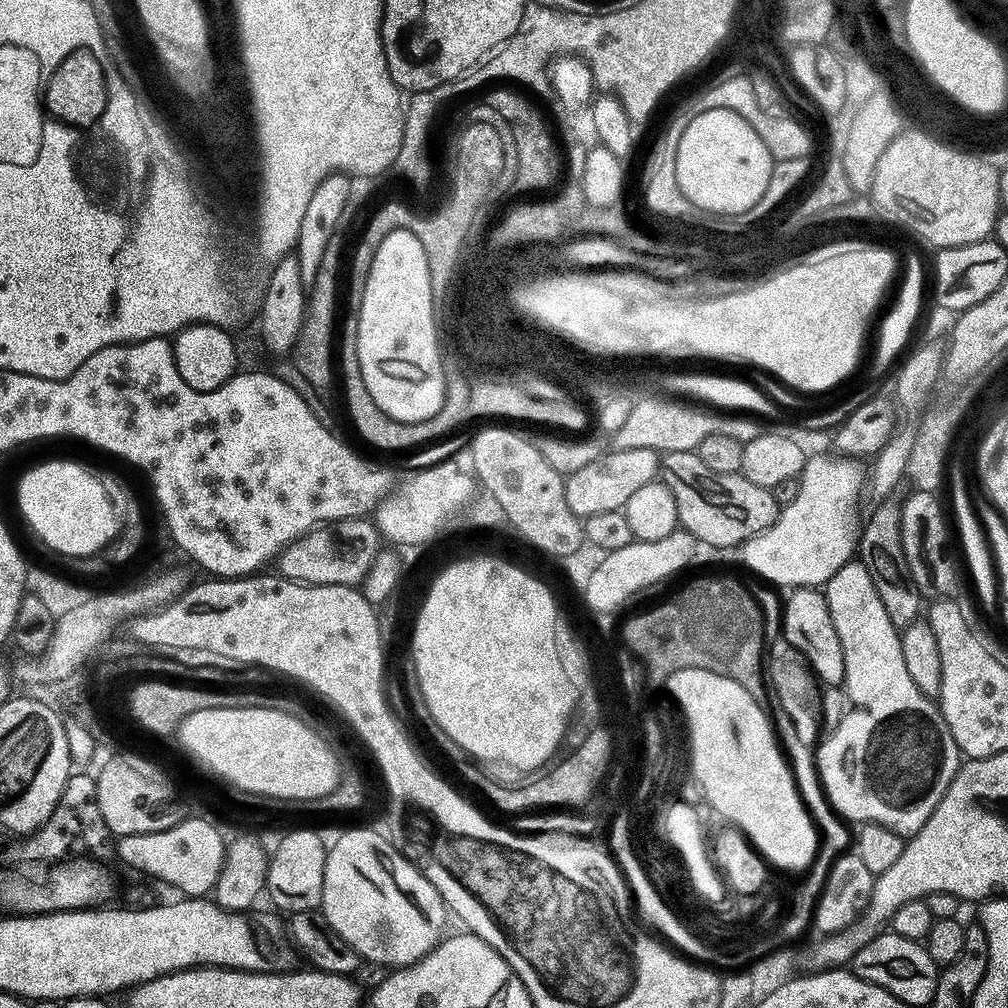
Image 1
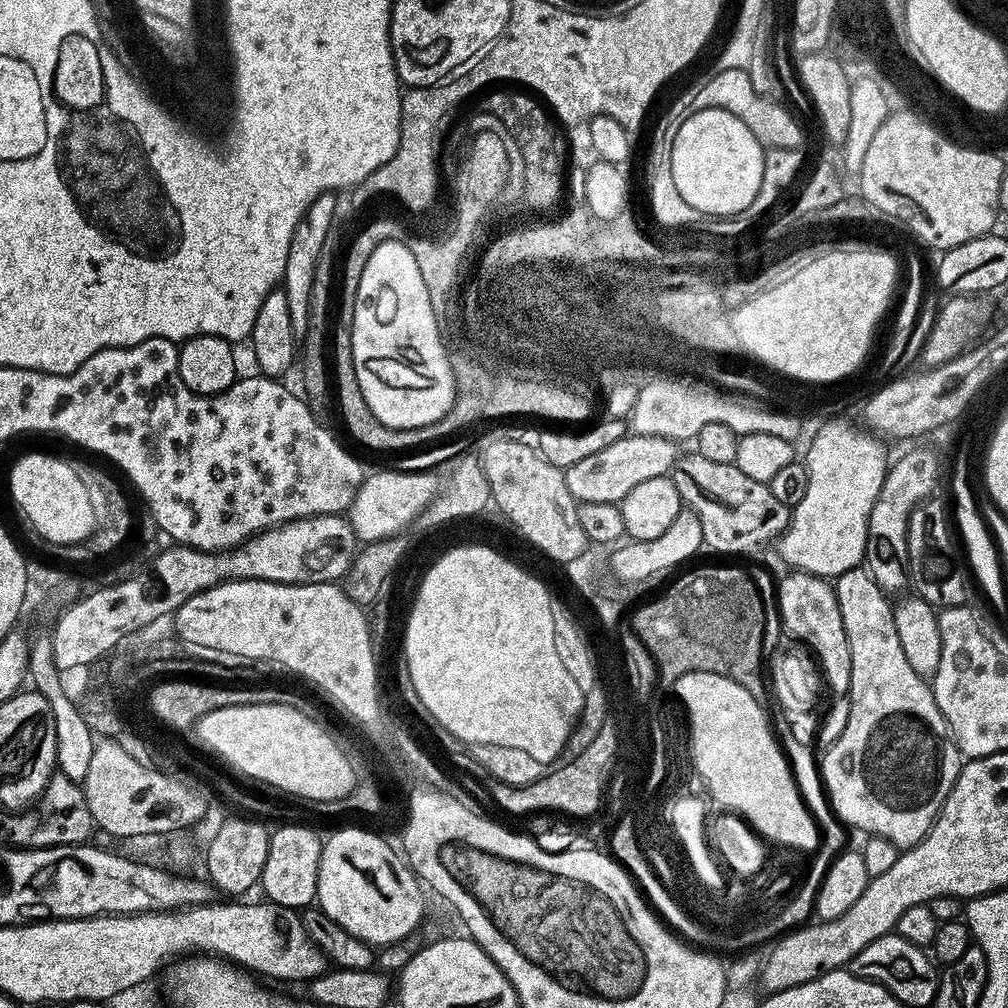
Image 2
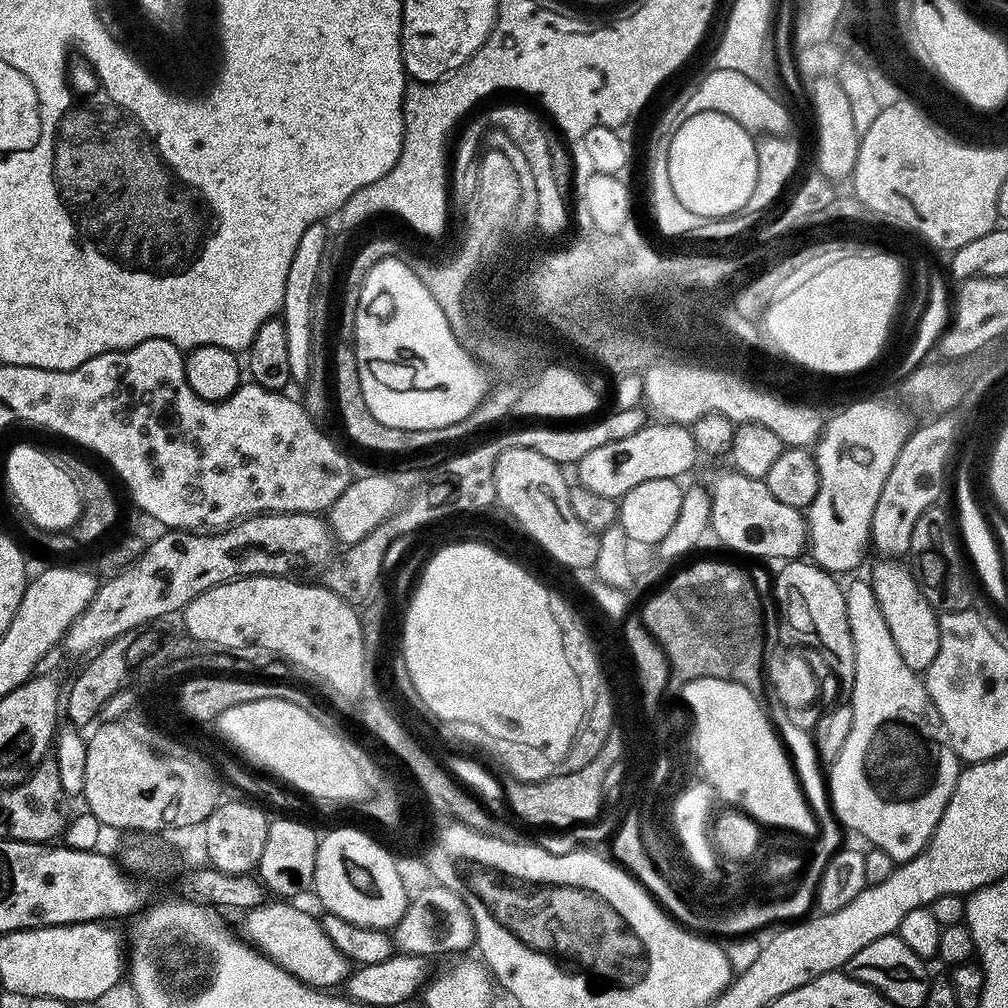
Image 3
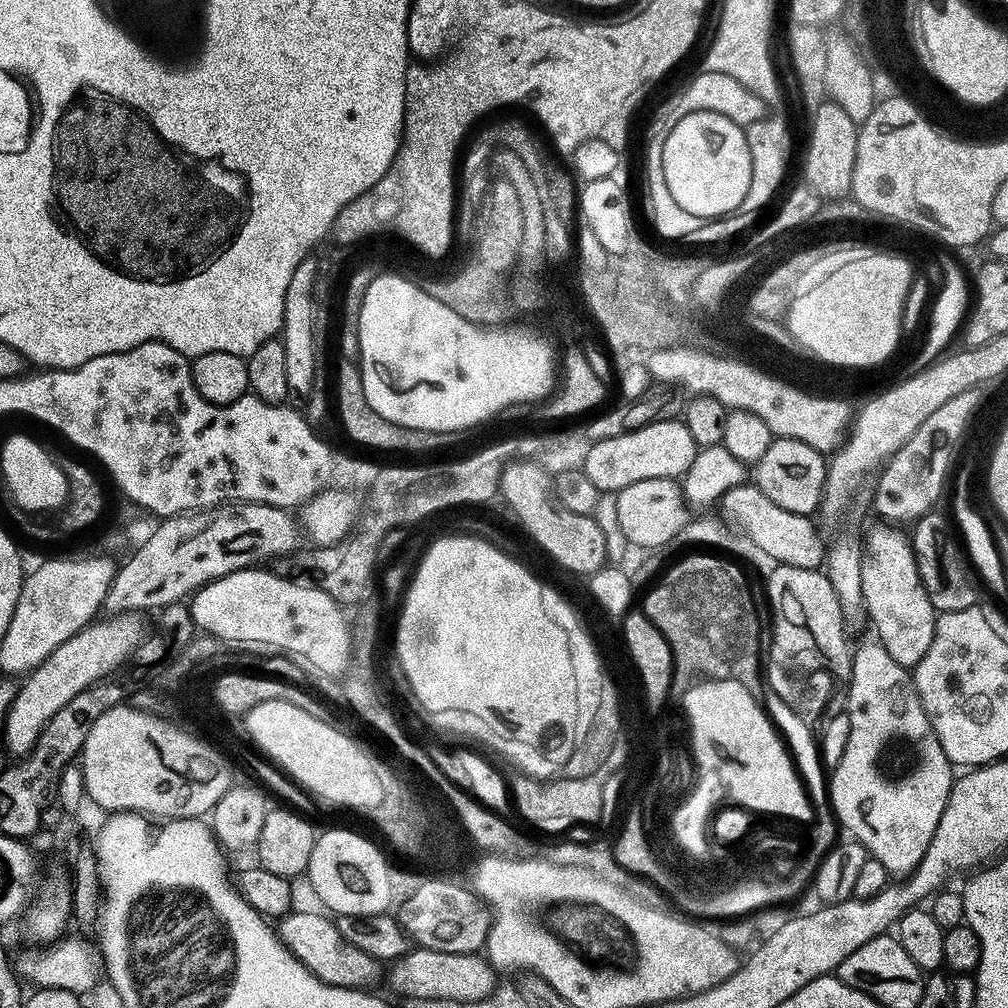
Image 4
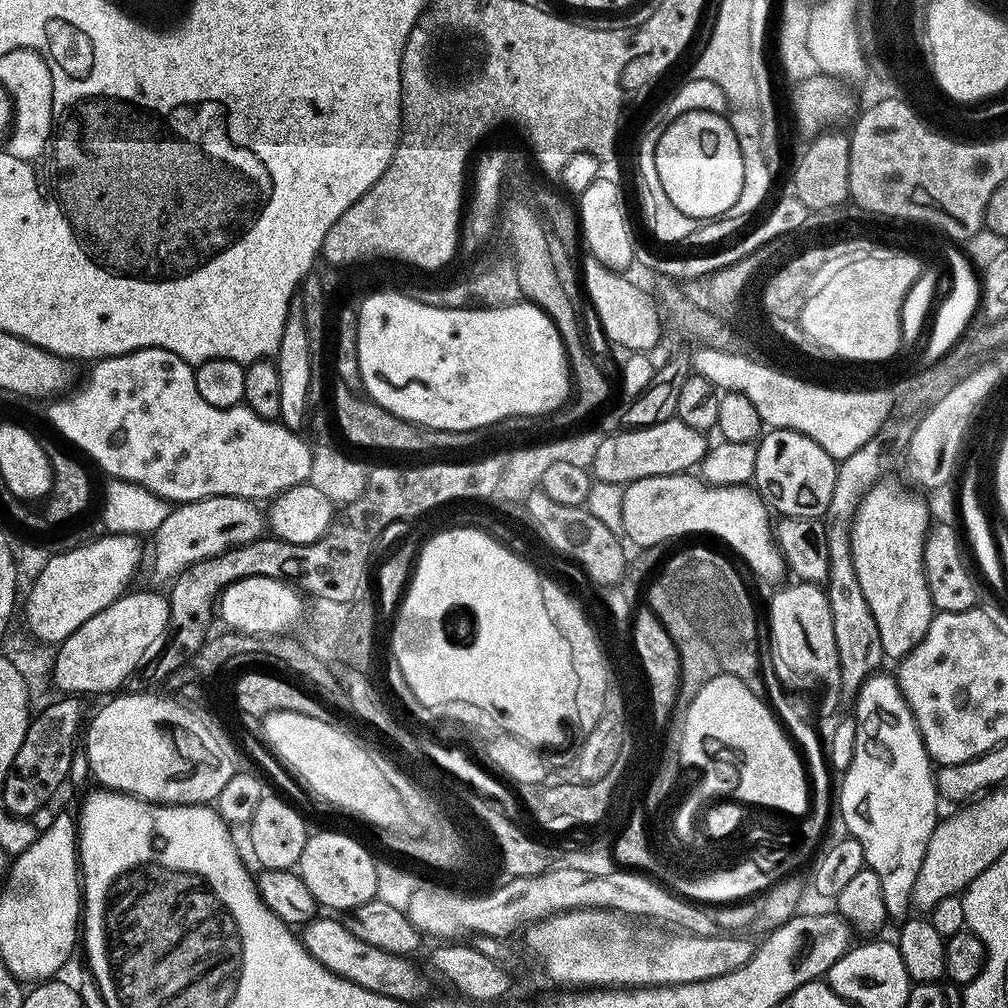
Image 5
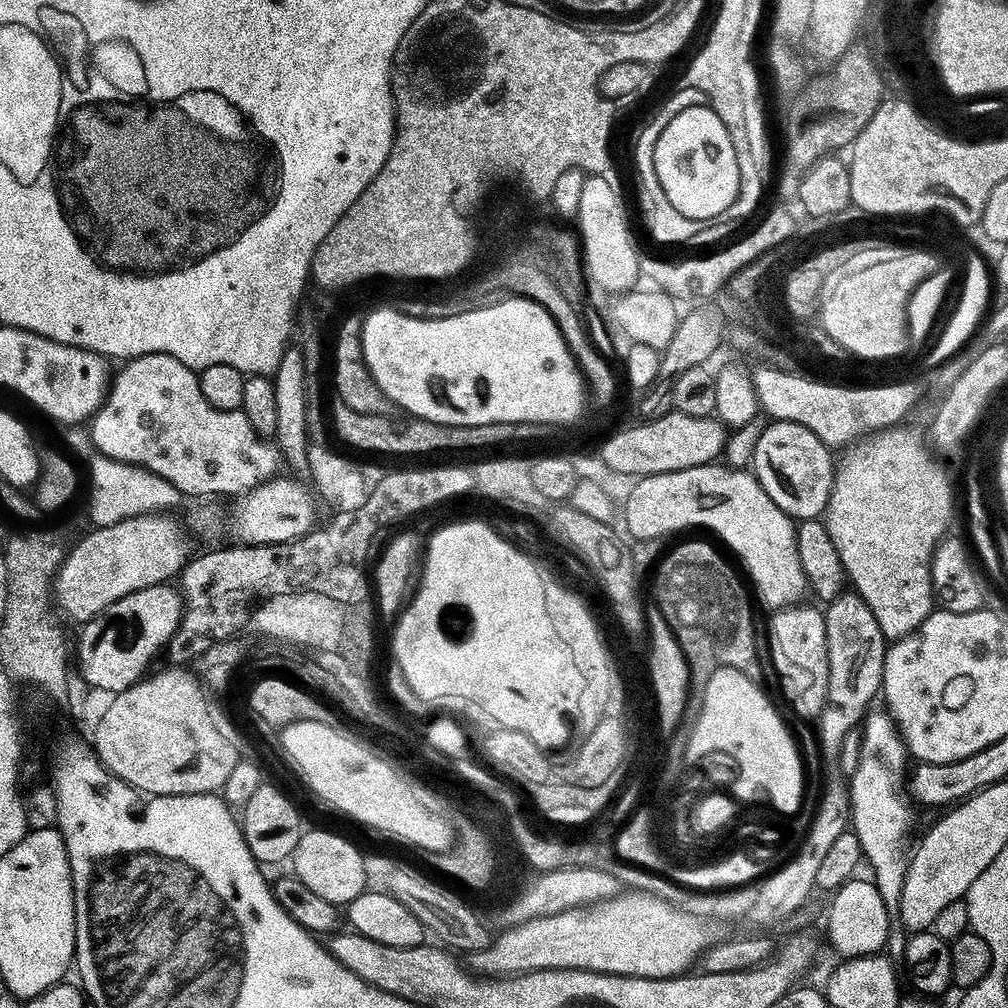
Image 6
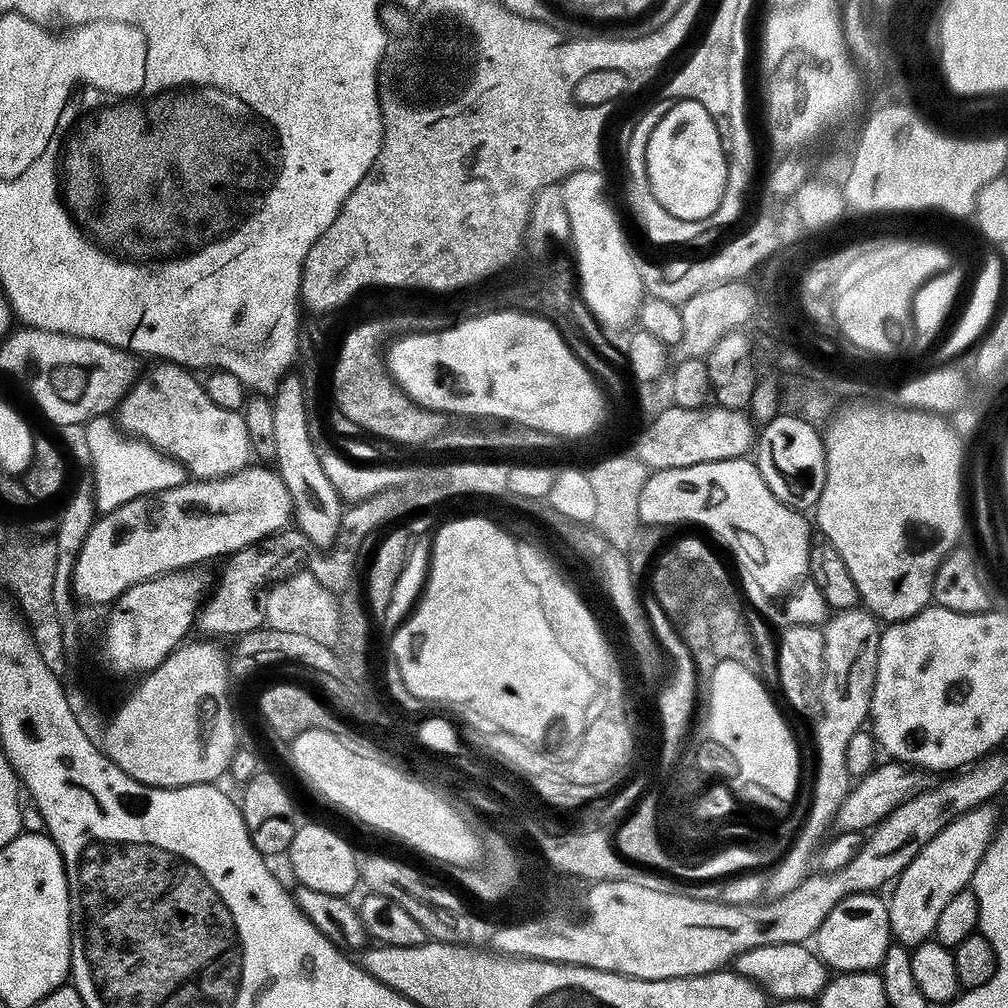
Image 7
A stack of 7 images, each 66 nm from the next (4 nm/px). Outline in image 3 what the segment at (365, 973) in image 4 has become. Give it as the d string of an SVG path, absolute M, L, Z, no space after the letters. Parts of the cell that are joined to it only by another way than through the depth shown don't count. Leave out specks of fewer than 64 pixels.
M265 902L257 908L249 908L243 913L244 932L242 936L251 947L262 956L286 970L292 977L309 988L317 990L336 990L348 978L350 962L330 942L326 930L319 919L311 916L296 902Z

